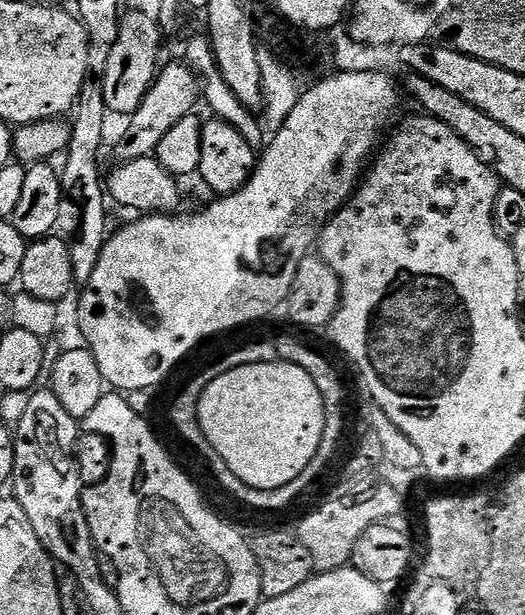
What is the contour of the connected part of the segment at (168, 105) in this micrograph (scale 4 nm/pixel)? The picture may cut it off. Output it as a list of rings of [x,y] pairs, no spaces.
[[[183,62],[167,65],[159,70],[155,83],[138,111],[129,116],[130,123],[114,149],[117,162],[123,163],[153,156],[164,135],[178,121],[191,114],[196,109],[194,108],[196,103],[199,104],[202,97],[202,83],[196,71]]]

